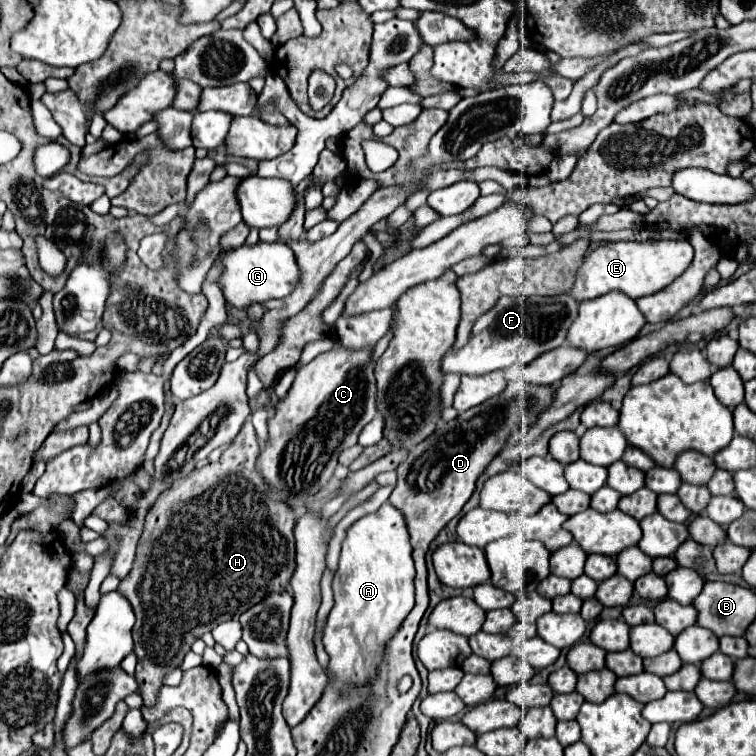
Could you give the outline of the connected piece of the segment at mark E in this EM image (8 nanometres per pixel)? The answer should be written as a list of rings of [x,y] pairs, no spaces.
[[[651,239],[651,241],[617,241],[603,243],[585,255],[581,267],[577,269],[573,289],[569,295],[581,303],[587,299],[601,297],[609,291],[623,291],[631,299],[653,295],[667,287],[675,277],[679,277],[687,265],[693,261],[693,247],[687,239]]]

